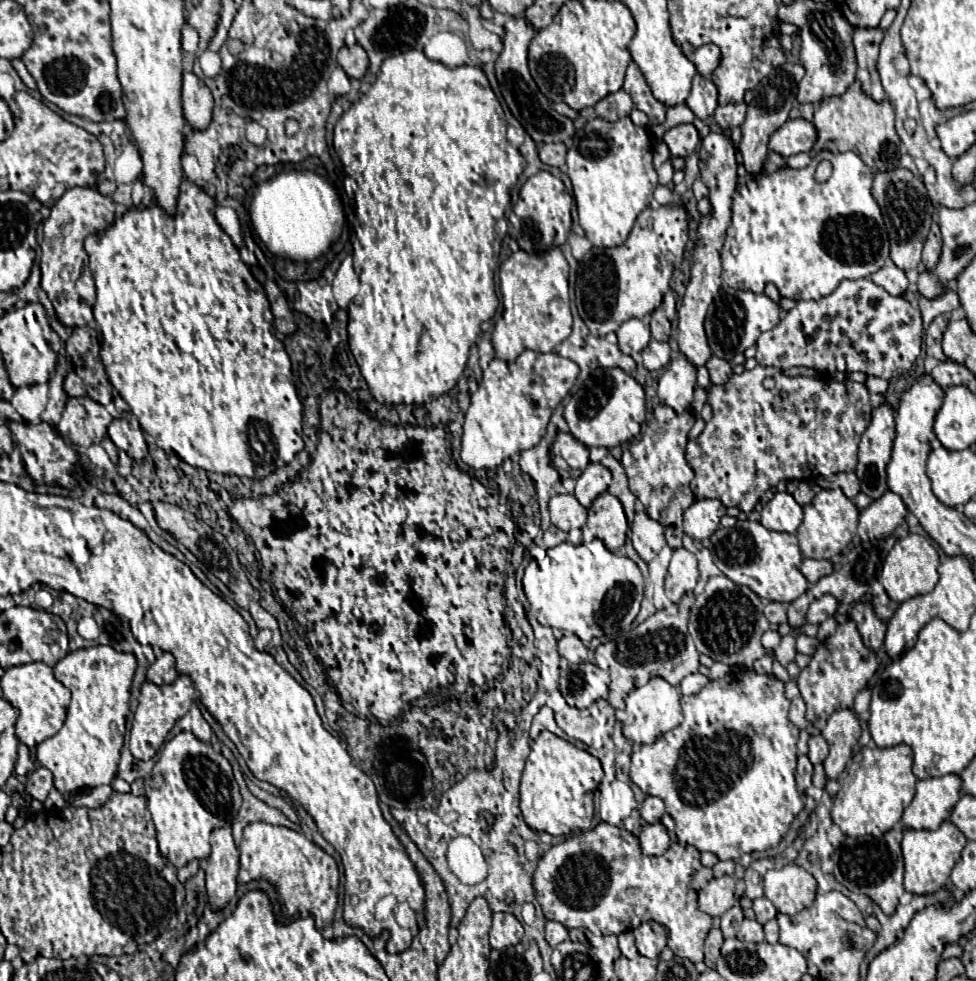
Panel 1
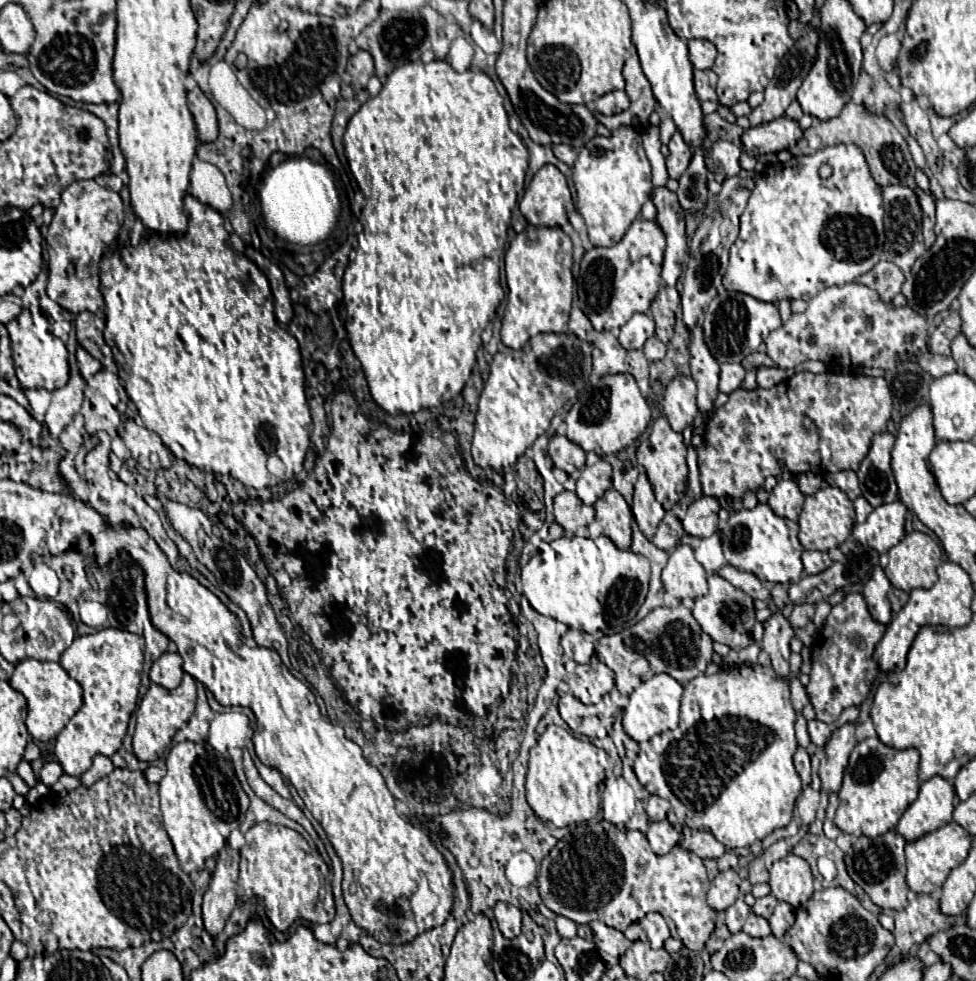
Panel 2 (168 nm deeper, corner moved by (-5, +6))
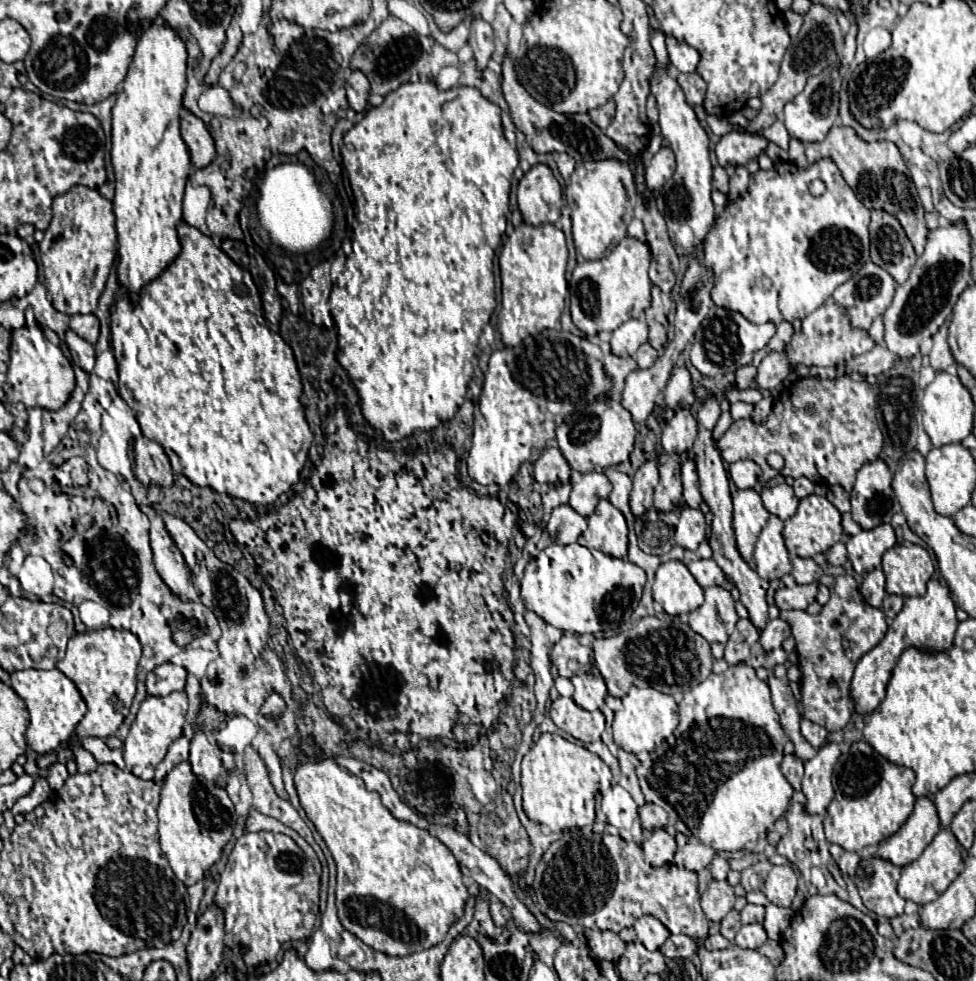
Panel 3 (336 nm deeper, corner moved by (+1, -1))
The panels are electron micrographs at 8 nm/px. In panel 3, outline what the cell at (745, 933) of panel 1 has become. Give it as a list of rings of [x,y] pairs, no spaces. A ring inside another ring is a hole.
[[[759,923],[743,925],[735,937],[735,945],[743,947],[743,949],[759,949],[765,941],[767,941],[767,933],[765,933],[763,925],[759,925]]]

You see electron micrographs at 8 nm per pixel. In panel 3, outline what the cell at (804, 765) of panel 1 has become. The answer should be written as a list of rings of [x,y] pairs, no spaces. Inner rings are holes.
[[[785,755],[781,763],[781,771],[791,783],[795,791],[801,791],[801,779],[803,779],[803,761],[797,755]]]

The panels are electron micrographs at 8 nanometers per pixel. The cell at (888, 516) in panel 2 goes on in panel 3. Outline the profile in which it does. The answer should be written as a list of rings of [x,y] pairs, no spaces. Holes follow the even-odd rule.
[[[881,523],[873,529],[863,529],[859,535],[847,537],[845,545],[849,551],[849,561],[853,569],[861,575],[881,567],[881,557],[887,549],[895,545],[895,531],[889,523]]]

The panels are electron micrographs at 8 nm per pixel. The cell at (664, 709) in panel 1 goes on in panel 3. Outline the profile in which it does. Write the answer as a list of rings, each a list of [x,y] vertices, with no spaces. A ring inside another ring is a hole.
[[[631,687],[629,693],[623,697],[623,709],[615,713],[613,737],[615,737],[615,743],[619,747],[623,747],[625,751],[636,755],[641,764],[641,755],[652,753],[660,747],[666,751],[667,743],[672,742],[672,748],[675,746],[677,739],[673,732],[677,723],[679,723],[677,703],[671,695],[665,695],[653,687],[647,687],[647,689]]]

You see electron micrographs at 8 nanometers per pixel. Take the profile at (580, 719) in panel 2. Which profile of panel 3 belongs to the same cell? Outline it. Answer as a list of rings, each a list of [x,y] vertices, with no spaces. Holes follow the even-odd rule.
[[[559,697],[557,701],[553,701],[549,717],[559,729],[583,743],[600,740],[606,726],[605,717],[599,710],[585,711],[577,707],[573,699],[567,697]]]

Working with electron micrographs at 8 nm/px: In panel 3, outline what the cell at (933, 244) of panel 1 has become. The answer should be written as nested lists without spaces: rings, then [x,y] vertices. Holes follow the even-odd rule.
[[[839,125],[839,127],[833,127],[823,141],[807,143],[805,155],[807,155],[809,163],[813,163],[821,157],[831,157],[837,163],[843,179],[855,191],[855,195],[859,195],[863,205],[869,209],[879,207],[879,209],[885,209],[887,213],[895,215],[903,223],[903,229],[907,231],[907,237],[911,239],[915,253],[923,255],[923,247],[925,247],[925,239],[927,239],[927,223],[923,217],[925,211],[919,201],[917,189],[909,177],[909,169],[905,167],[905,161],[895,143],[891,143],[891,141],[867,143],[855,133],[855,129]]]

